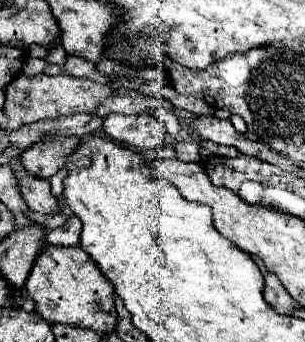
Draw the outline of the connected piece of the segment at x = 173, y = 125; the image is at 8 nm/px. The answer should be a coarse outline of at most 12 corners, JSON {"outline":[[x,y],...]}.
{"outline":[[155,111],[171,137],[179,135],[179,121],[171,111]]}

